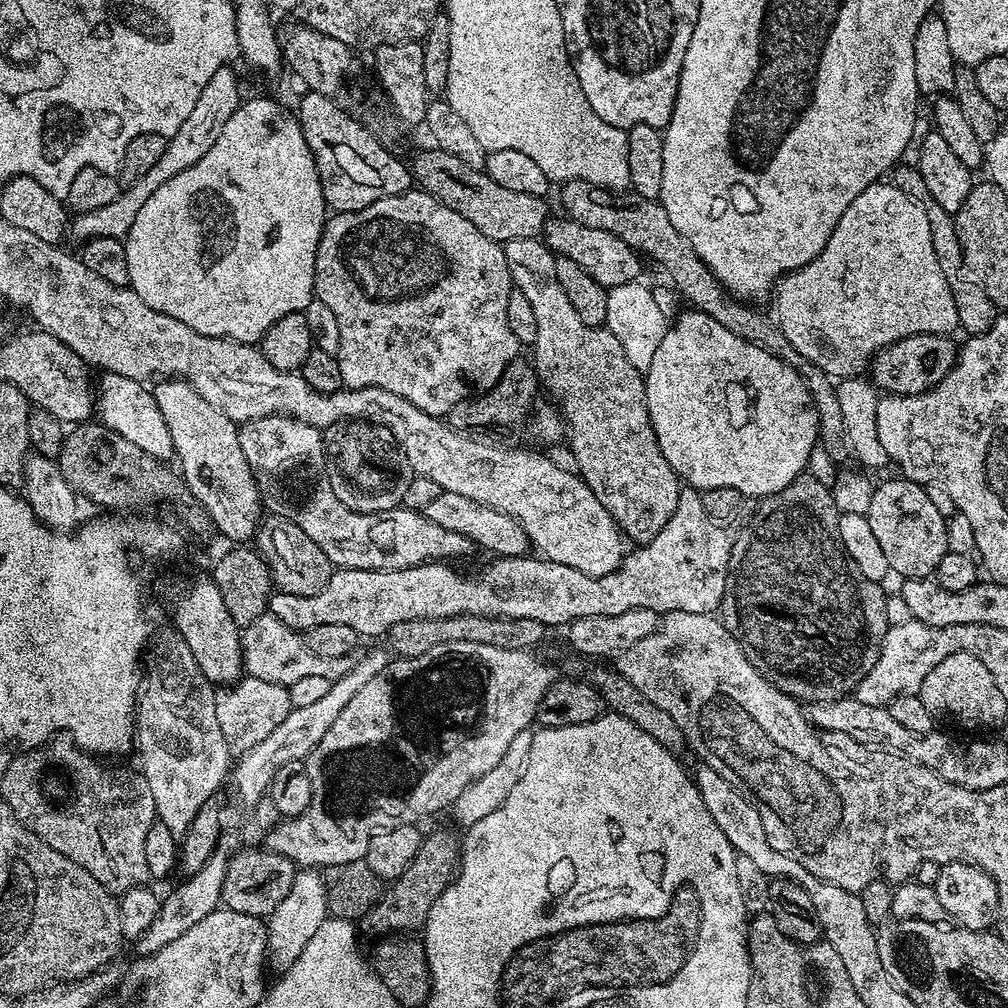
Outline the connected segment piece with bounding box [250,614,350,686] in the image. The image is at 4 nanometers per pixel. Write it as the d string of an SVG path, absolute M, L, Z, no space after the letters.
M261 614L251 621L252 624L252 648L250 644L250 656L256 659L257 679L269 680L275 684L290 686L294 682L300 681L302 678L310 678L313 674L322 674L329 678L337 678L343 675L350 668L349 661L345 658L326 658L313 652L311 648L306 646L306 640L301 633L293 630L290 626L286 626L276 616L271 614Z

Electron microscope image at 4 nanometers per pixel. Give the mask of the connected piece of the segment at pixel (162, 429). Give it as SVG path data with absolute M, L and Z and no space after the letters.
M104 372L101 375L100 388L98 384L98 416L105 426L122 434L126 442L138 446L147 456L157 458L171 457L172 439L170 430L164 421L162 410L158 410L158 402L151 391L148 392L143 383L134 378L122 378L122 374Z

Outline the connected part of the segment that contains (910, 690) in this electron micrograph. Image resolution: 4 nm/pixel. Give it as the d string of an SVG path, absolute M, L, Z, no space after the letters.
M911 618L905 624L893 624L880 643L876 665L868 671L859 689L859 699L867 701L872 707L881 707L888 706L898 696L915 696L926 674L930 674L932 667L951 653L970 653L985 665L988 663L988 632L1000 632L1002 629L980 623L956 623L936 628Z

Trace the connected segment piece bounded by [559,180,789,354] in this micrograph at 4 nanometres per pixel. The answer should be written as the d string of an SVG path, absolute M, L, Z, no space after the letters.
M572 180L566 181L559 189L560 204L565 208L567 219L578 222L582 226L590 226L590 230L610 230L622 242L635 250L637 254L653 256L662 262L669 274L673 276L672 284L689 300L691 307L697 312L710 314L726 330L738 334L746 342L750 342L759 348L765 348L773 354L784 354L789 351L787 342L781 334L779 327L774 323L771 315L763 316L756 306L741 306L716 280L706 262L698 258L698 254L690 246L690 242L670 222L666 210L656 200L645 200L643 198L633 199L633 204L623 204L615 200L609 189L592 184L589 181Z

